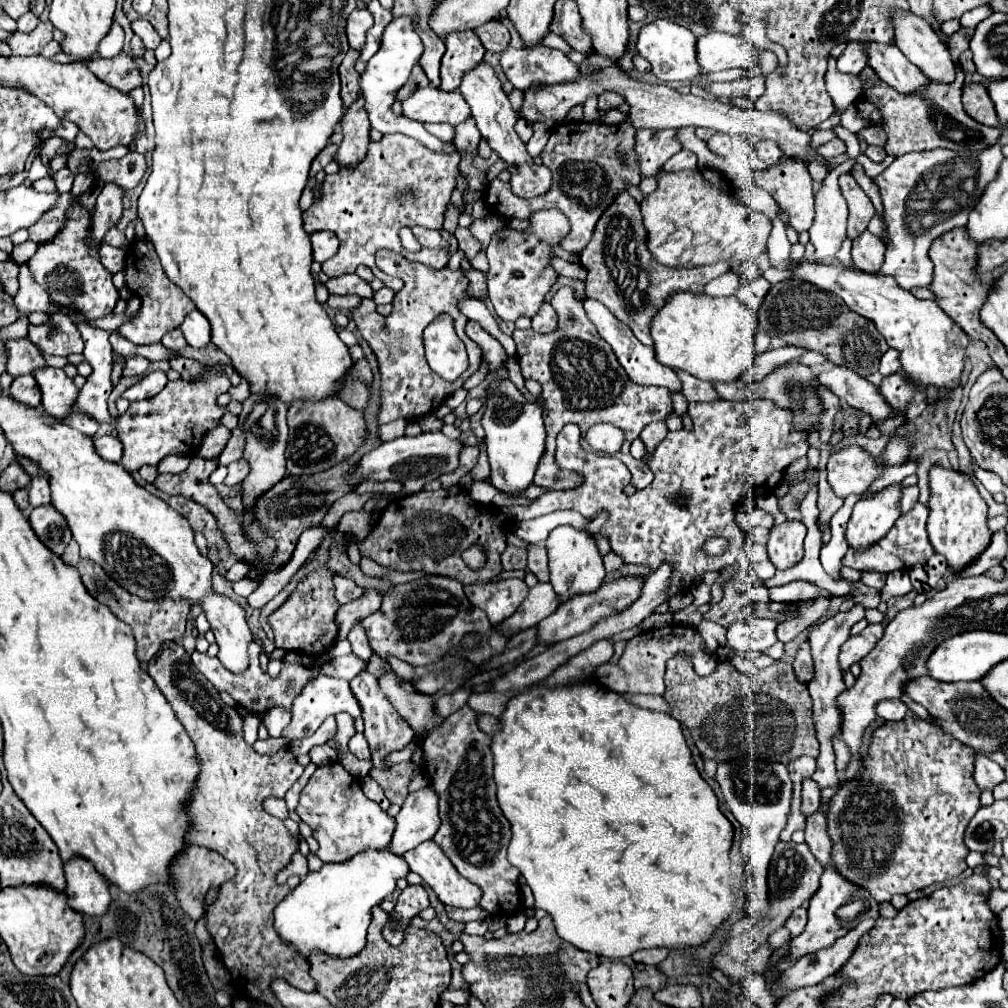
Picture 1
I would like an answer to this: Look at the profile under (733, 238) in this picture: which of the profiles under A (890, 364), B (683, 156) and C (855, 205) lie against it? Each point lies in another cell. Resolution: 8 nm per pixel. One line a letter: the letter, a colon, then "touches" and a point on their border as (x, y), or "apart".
A: apart
B: touches (679, 170)
C: apart

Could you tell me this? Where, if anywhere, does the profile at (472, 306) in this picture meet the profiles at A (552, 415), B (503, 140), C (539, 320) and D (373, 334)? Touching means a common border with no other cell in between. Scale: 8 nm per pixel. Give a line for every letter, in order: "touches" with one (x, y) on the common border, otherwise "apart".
A: touches (515, 345)
B: apart
C: apart
D: touches (461, 310)

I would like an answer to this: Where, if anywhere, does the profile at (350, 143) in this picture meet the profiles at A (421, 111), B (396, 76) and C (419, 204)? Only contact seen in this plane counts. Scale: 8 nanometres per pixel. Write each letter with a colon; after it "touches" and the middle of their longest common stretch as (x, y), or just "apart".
A: apart
B: touches (366, 111)
C: touches (359, 162)

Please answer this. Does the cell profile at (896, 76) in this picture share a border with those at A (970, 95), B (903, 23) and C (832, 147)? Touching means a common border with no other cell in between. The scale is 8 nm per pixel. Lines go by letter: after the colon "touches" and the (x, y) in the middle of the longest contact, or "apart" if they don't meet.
A: apart
B: touches (912, 63)
C: apart

